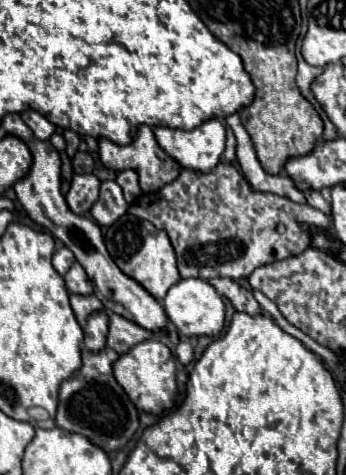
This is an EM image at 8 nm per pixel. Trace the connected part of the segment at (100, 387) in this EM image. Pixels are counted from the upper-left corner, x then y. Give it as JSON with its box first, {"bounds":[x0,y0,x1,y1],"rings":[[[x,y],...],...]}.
{"bounds":[57,348,139,452],"rings":[[[103,348],[97,354],[83,350],[81,358],[83,358],[81,370],[61,384],[57,426],[87,436],[105,452],[115,452],[121,446],[125,446],[127,440],[135,434],[139,418],[137,408],[127,400],[127,394],[123,392],[123,388],[119,388],[117,380],[113,378],[113,362],[119,358],[119,354],[111,348]]]}

